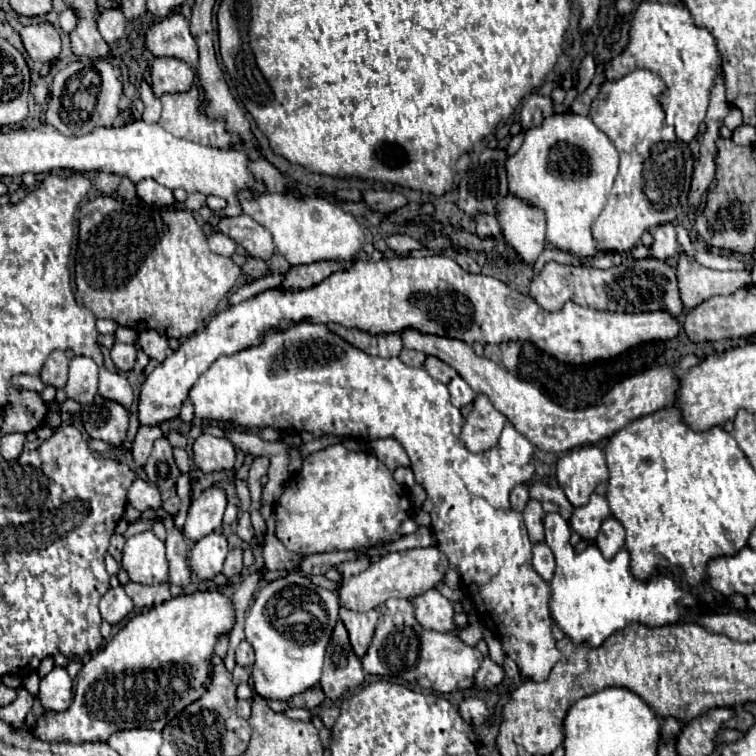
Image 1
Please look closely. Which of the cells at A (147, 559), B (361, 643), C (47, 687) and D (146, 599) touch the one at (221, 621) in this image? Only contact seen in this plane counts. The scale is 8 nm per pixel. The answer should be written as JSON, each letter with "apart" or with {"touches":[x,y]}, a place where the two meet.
{"A":"apart","B":"apart","C":{"touches":[69,703]},"D":{"touches":[156,605]}}

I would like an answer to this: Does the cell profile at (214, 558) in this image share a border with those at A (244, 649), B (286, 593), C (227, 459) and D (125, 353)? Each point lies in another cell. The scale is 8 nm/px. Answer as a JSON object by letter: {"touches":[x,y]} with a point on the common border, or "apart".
{"A":"apart","B":"apart","C":"apart","D":"apart"}

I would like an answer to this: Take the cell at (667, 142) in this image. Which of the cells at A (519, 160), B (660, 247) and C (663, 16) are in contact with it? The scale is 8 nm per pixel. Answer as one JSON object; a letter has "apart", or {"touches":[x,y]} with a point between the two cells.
{"A":{"touches":[613,179]},"B":{"touches":[662,224]},"C":{"touches":[657,98]}}

